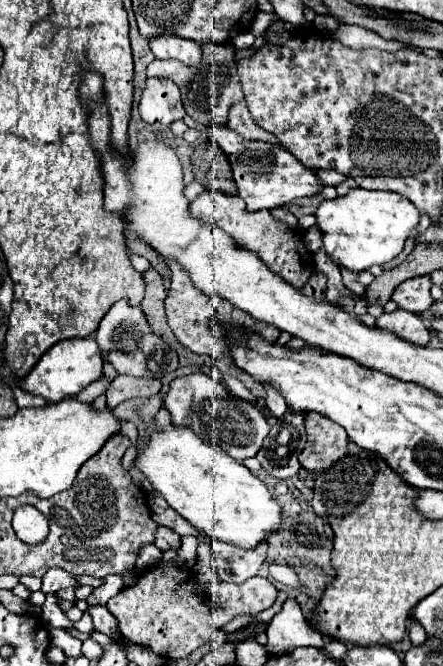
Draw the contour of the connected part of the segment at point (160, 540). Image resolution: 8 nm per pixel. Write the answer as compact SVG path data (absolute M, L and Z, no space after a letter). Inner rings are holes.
M156 528L156 540L154 544L164 552L168 548L178 548L180 546L180 536L176 532L170 532L170 528Z

